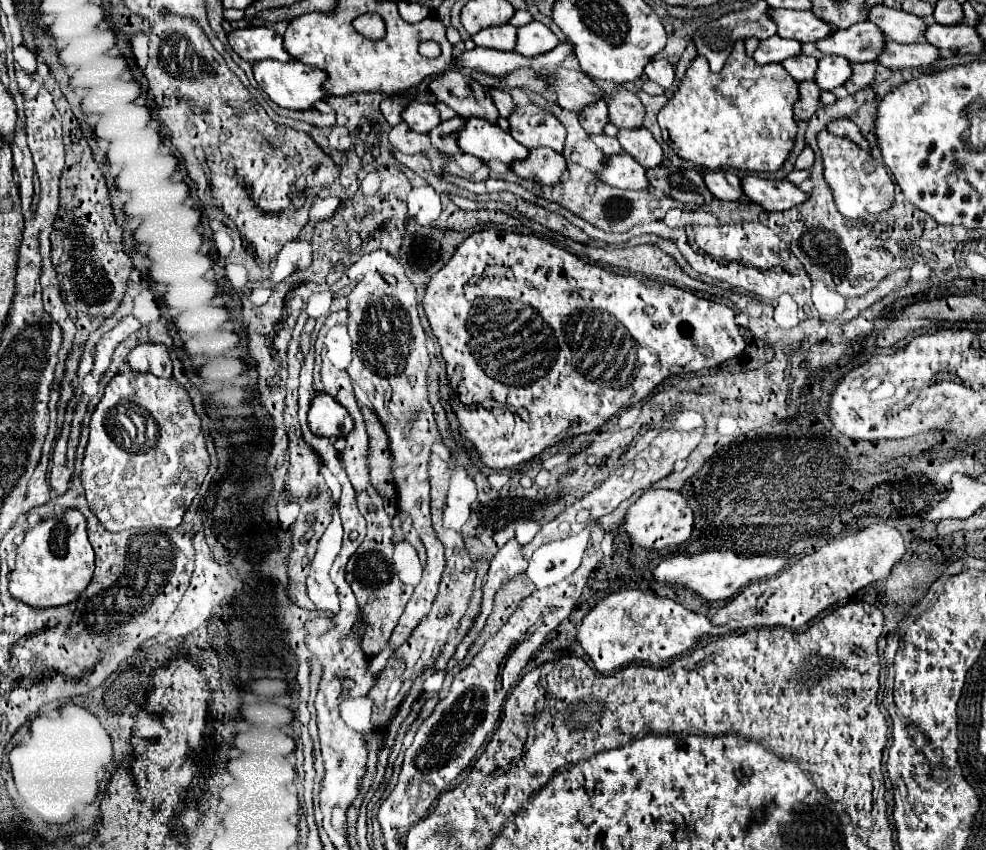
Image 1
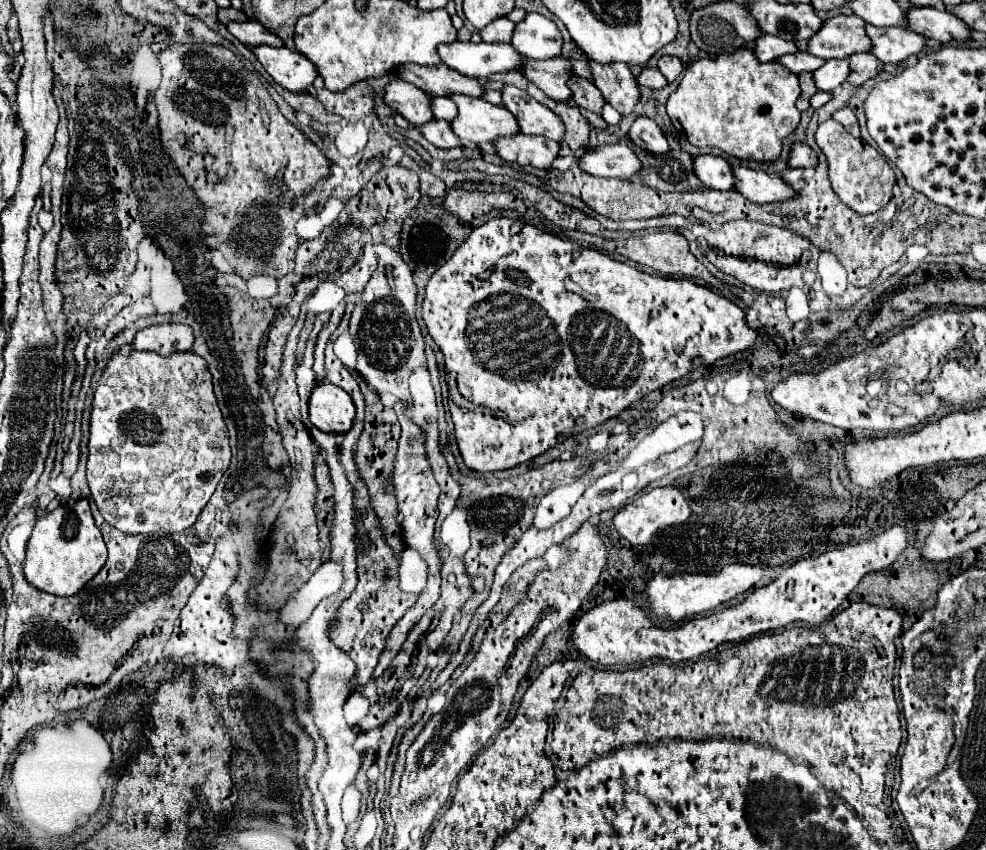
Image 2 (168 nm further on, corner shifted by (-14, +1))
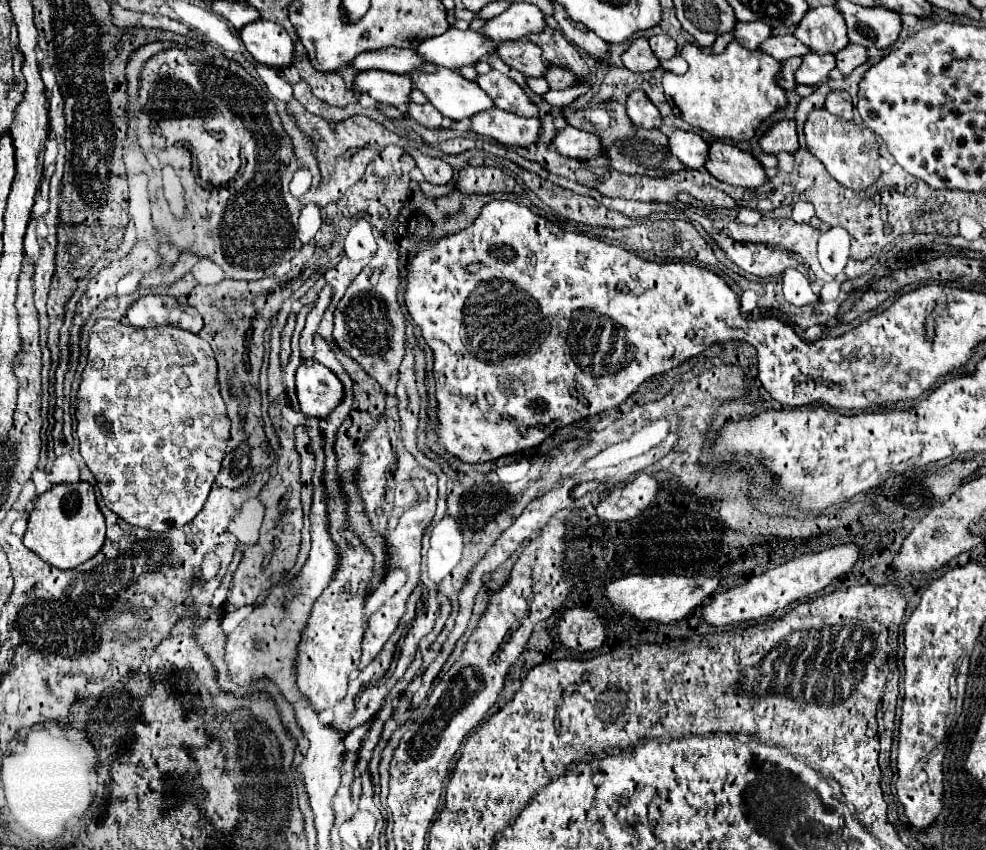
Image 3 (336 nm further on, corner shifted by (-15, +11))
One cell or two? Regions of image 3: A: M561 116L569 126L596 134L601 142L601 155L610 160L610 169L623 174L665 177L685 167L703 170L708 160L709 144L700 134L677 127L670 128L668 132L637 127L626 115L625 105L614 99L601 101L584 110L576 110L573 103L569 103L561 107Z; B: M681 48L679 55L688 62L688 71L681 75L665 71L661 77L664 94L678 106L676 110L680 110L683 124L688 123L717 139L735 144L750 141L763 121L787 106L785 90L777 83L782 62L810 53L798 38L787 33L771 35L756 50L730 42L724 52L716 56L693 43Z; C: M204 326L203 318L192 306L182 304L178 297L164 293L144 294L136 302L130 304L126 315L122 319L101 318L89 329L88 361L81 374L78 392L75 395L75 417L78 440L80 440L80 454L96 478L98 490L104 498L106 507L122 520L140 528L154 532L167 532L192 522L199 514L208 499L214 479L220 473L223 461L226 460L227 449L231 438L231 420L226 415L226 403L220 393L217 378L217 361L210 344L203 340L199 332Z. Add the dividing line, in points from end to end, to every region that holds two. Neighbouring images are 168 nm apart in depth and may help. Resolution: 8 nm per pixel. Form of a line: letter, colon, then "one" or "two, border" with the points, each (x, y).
A: two, border (667, 132), (667, 145), (671, 153), (684, 167)
B: two, border (758, 49), (771, 55), (781, 63)
C: two, border (124, 317), (132, 325), (176, 325), (198, 334)

